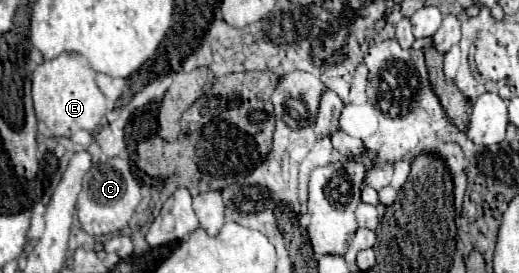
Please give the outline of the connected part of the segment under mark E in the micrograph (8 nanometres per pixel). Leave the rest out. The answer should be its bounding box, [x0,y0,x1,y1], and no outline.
[33,52,107,138]

